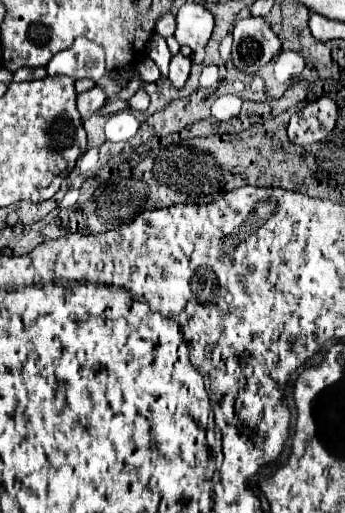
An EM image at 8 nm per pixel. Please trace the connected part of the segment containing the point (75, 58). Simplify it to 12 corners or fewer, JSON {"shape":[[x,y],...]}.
{"shape":[[78,38],[48,62],[48,76],[104,76],[102,46]]}

